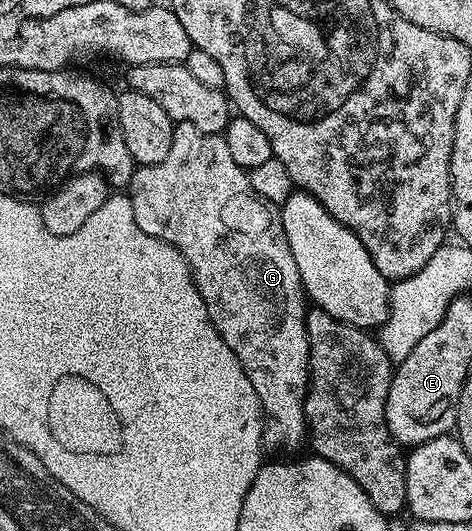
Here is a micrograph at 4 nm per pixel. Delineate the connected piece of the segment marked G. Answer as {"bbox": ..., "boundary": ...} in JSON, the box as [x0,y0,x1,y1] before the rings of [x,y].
{"bbox":[130,121,308,455],"boundary":[[[185,121],[179,122],[173,128],[170,152],[166,155],[166,159],[162,159],[162,163],[141,165],[134,171],[130,196],[134,207],[134,219],[138,223],[138,227],[142,227],[142,231],[146,231],[146,235],[154,235],[158,240],[165,241],[167,245],[173,245],[186,259],[194,283],[206,303],[208,314],[218,335],[222,335],[226,347],[230,347],[230,351],[234,351],[234,355],[238,355],[238,359],[246,371],[246,379],[250,379],[250,383],[254,383],[254,391],[258,391],[258,399],[264,408],[263,448],[265,450],[273,449],[276,453],[284,453],[280,455],[292,455],[288,453],[294,452],[300,444],[305,444],[308,436],[308,420],[304,414],[304,397],[308,393],[308,332],[304,322],[306,316],[304,284],[298,275],[298,266],[294,264],[294,255],[290,255],[290,243],[286,243],[286,231],[282,227],[279,208],[263,198],[251,186],[249,174],[242,167],[238,167],[238,163],[234,163],[234,158],[230,155],[230,147],[226,147],[226,139],[223,135],[203,133],[198,131],[198,127]]]}

